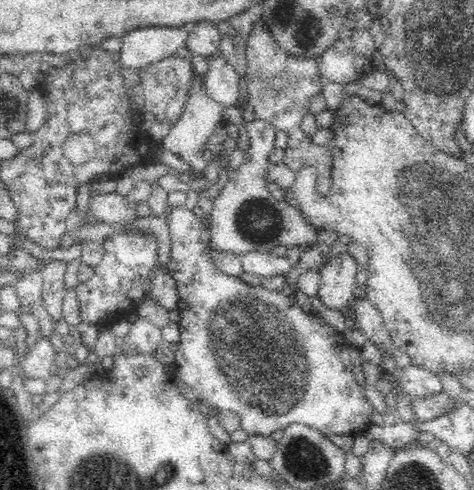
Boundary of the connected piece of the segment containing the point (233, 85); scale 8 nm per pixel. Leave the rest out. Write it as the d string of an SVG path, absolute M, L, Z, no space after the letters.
M219 53L206 59L208 70L203 77L203 84L207 95L223 107L237 106L238 100L240 100L238 72Z

